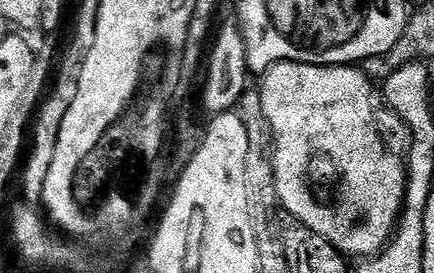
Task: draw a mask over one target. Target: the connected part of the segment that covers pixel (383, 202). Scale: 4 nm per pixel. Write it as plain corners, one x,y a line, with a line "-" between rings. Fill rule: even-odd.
276,63
268,71
263,72
262,79
264,84
258,87
260,96
262,97
262,109
266,121
270,121
270,129
272,136
276,142
276,152
274,153
274,181
278,189
278,197
280,198
281,208
291,218
302,221
302,225
306,225
310,229
314,229
314,233
324,235
326,241
330,241
345,257
353,257
352,255
364,255
360,257
371,257
380,254
385,247
388,246
399,222
400,216
404,209
404,197
406,194
406,167
396,155
388,152
388,147
384,144
384,139
380,136
380,131
376,128
376,115
372,112
372,87
373,80
364,74
359,66
349,65
347,67
319,67
318,65
310,65
309,63
-
312,155
325,155
330,162
336,166
336,171
340,174
340,191
348,198
348,207
356,214
356,223
352,223
349,227
340,227
340,211
336,207
323,207
318,200
312,196
312,187
308,184
308,166
312,163

